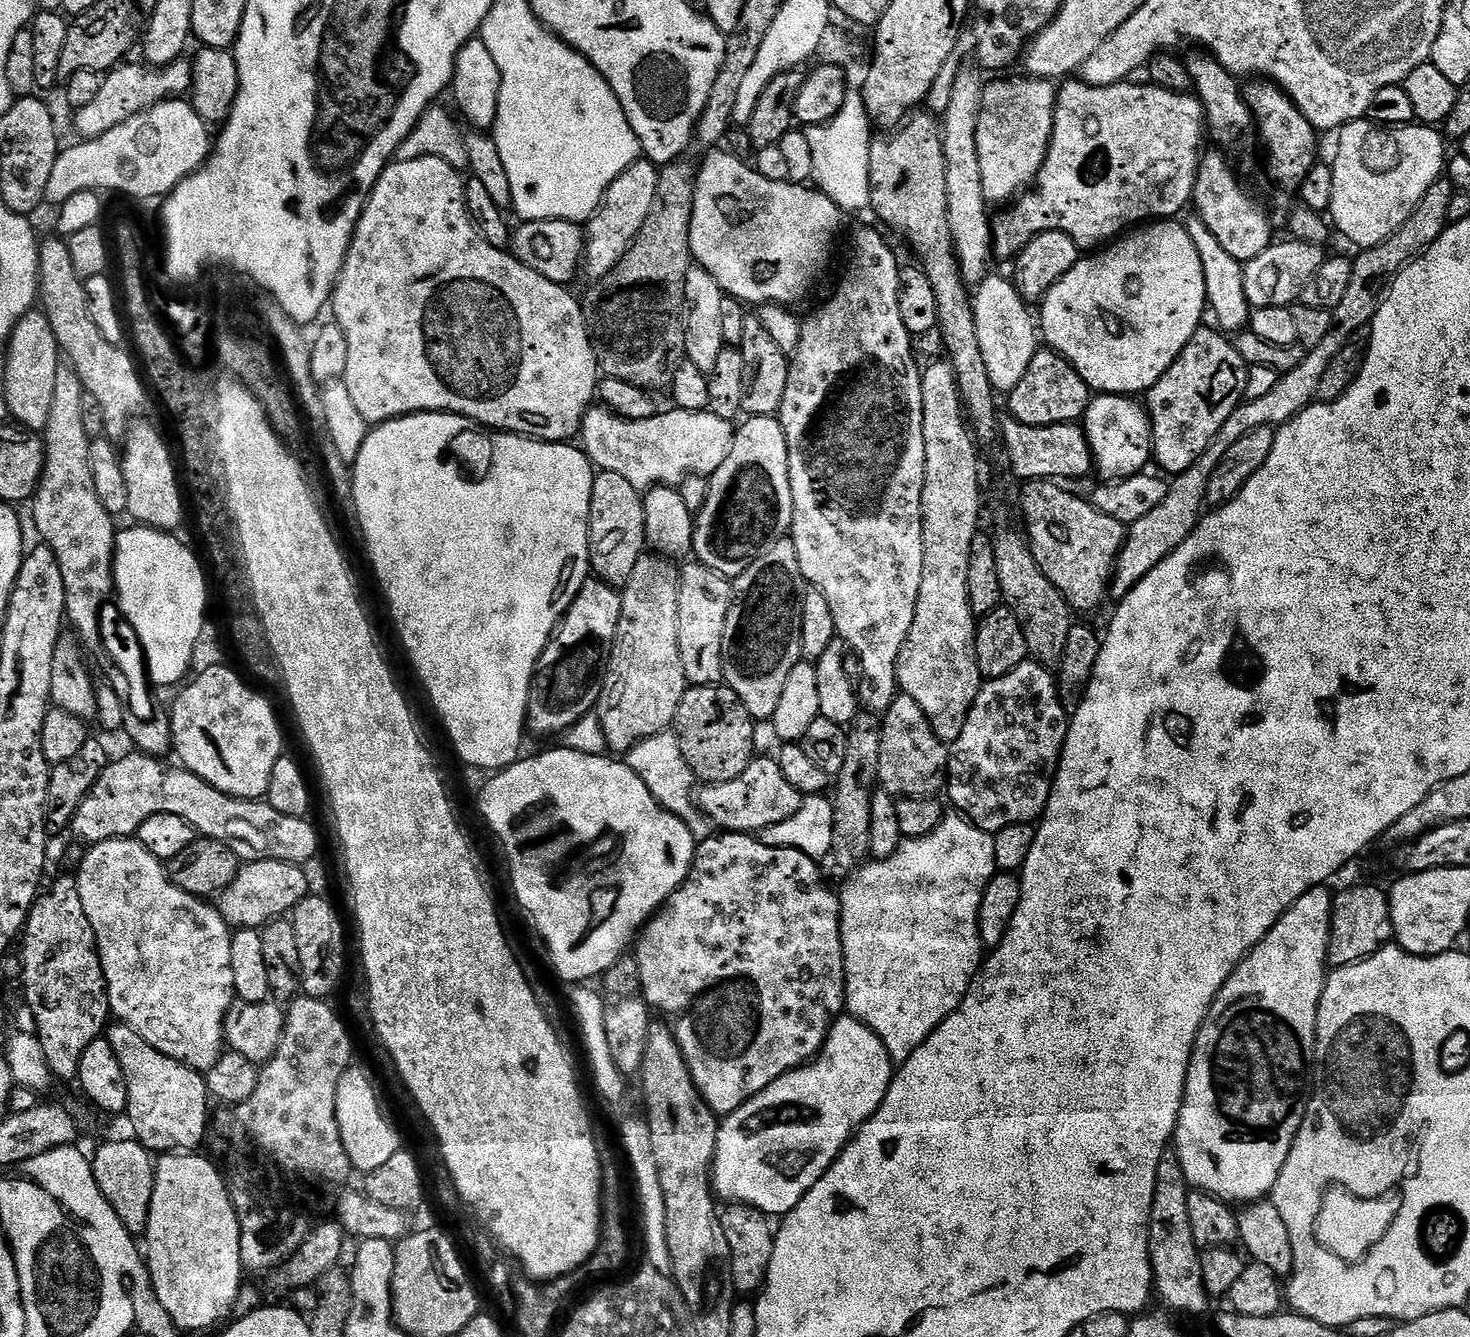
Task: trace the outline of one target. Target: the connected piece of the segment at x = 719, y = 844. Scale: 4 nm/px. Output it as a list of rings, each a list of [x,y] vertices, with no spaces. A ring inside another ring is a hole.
[[[721,831],[719,834],[713,834],[706,837],[705,840],[699,841],[696,845],[696,856],[692,860],[692,868],[688,871],[688,877],[684,879],[684,884],[677,890],[672,897],[667,900],[661,907],[660,911],[644,925],[639,933],[638,939],[634,944],[634,955],[638,962],[638,974],[640,975],[640,992],[642,998],[648,1003],[649,1009],[661,1012],[667,1023],[671,1025],[672,1032],[676,1036],[678,1046],[682,1050],[682,1054],[688,1063],[690,1074],[694,1078],[696,1088],[702,1094],[702,1098],[710,1106],[710,1110],[715,1112],[717,1117],[723,1118],[730,1115],[734,1110],[738,1110],[747,1100],[754,1098],[762,1090],[766,1090],[766,1086],[770,1086],[770,1082],[774,1082],[778,1078],[782,1078],[788,1072],[793,1072],[795,1068],[803,1068],[815,1056],[820,1053],[820,1047],[824,1045],[824,1041],[828,1039],[828,1032],[832,1028],[832,1023],[840,1019],[845,1011],[844,1002],[844,955],[842,954],[842,934],[840,933],[840,897],[835,891],[828,889],[828,884],[824,881],[824,876],[820,873],[821,865],[815,860],[809,860],[806,854],[802,854],[798,850],[790,850],[789,848],[775,848],[774,846],[766,846],[759,838],[752,834],[742,832],[726,832]]]

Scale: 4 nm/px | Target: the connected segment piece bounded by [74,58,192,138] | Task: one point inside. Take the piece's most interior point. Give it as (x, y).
(128, 89)

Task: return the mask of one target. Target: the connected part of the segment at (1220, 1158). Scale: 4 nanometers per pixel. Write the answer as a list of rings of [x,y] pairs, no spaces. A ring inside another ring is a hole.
[[[1328,886],[1311,888],[1282,914],[1282,918],[1254,946],[1254,950],[1244,957],[1244,960],[1230,974],[1226,986],[1214,998],[1210,1010],[1200,1027],[1200,1033],[1196,1039],[1196,1045],[1192,1047],[1190,1058],[1190,1070],[1186,1078],[1186,1090],[1184,1091],[1184,1108],[1176,1123],[1176,1135],[1174,1137],[1174,1150],[1182,1162],[1182,1170],[1186,1174],[1189,1185],[1193,1189],[1209,1192],[1211,1196],[1217,1196],[1219,1200],[1231,1202],[1236,1206],[1251,1204],[1257,1200],[1263,1200],[1271,1193],[1273,1186],[1280,1183],[1280,1171],[1286,1166],[1286,1158],[1290,1154],[1290,1146],[1294,1146],[1294,1138],[1302,1126],[1305,1116],[1308,1115],[1308,1102],[1312,1099],[1314,1091],[1314,1065],[1316,1062],[1316,1023],[1318,1022],[1318,1006],[1324,993],[1324,981],[1326,979],[1326,965],[1328,964],[1328,943],[1330,942],[1330,930],[1332,929],[1332,902],[1333,889]]]

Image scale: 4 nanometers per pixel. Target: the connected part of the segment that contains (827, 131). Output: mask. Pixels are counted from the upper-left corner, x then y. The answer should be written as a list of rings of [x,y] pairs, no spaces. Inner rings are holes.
[[[850,88],[843,99],[842,109],[828,124],[809,125],[805,132],[813,155],[811,181],[820,192],[826,194],[843,213],[867,211],[870,198],[870,146],[874,134],[865,108],[864,95]]]

